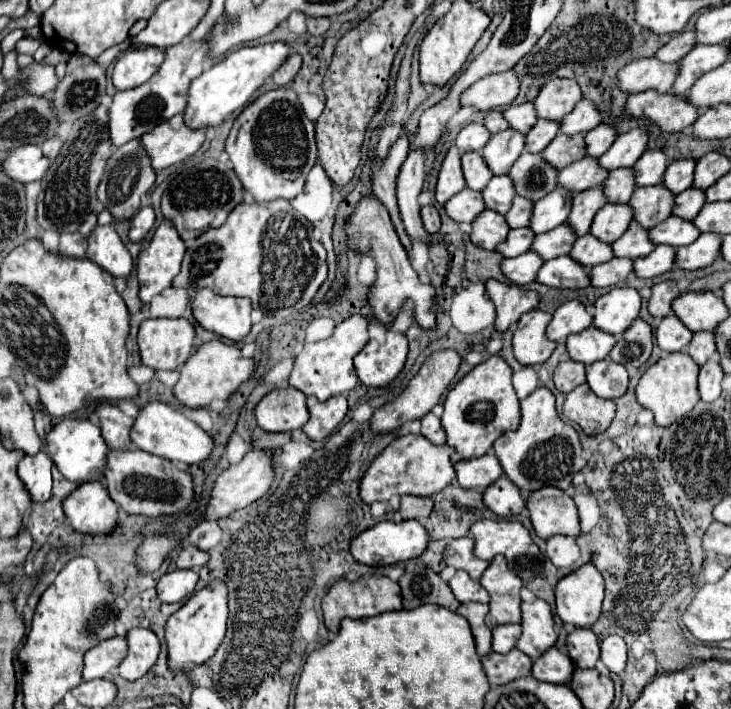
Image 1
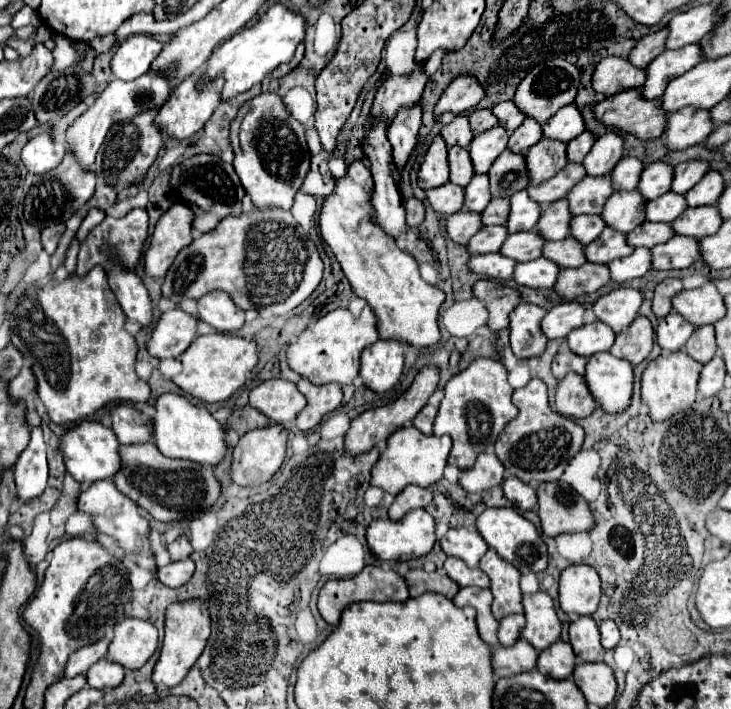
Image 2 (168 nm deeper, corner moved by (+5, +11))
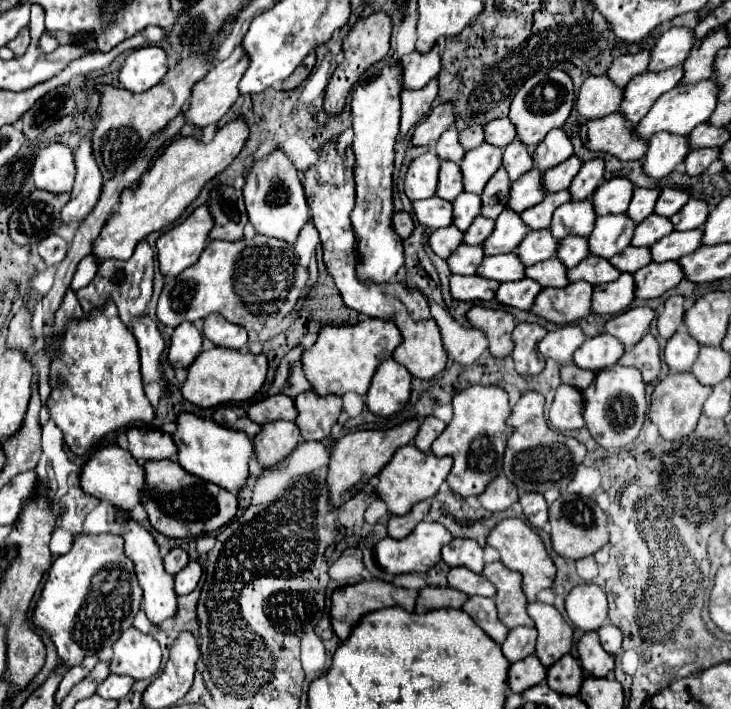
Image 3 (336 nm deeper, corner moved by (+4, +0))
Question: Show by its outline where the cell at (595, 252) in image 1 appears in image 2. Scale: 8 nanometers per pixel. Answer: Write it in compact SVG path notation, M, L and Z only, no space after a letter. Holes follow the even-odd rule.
M569 236L567 240L547 242L543 246L543 256L557 262L561 268L577 268L587 262L587 260L583 260L583 248L585 246L579 244L579 240Z

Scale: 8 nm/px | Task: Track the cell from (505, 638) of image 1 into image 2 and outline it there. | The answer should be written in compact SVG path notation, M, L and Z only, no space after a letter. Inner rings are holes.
M511 614L511 616L507 616L507 618L501 618L501 620L499 620L499 632L497 632L499 644L501 644L501 646L511 646L511 644L515 644L515 640L517 640L519 634L521 634L523 624L525 624L523 614Z

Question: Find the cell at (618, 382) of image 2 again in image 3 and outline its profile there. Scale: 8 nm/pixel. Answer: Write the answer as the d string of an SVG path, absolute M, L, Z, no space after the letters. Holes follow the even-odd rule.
M612 365L604 371L596 373L594 383L584 391L584 421L586 429L594 437L594 441L604 449L624 449L632 445L642 429L644 415L646 415L646 383L636 367Z

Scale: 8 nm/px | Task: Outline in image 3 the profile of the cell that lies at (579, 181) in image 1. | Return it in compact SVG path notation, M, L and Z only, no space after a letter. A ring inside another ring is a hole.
M558 191L554 195L546 195L542 203L526 209L520 213L520 219L524 221L524 225L528 225L528 229L532 231L540 231L540 229L548 229L552 215L556 211L556 207L560 207L562 203L570 201L570 193L568 191Z

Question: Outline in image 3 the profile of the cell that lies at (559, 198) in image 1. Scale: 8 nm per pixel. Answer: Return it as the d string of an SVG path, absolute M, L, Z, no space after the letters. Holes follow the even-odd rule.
M502 211L496 219L492 235L484 241L484 255L500 255L500 253L512 253L524 235L528 233L528 227L522 223L520 215L514 211Z

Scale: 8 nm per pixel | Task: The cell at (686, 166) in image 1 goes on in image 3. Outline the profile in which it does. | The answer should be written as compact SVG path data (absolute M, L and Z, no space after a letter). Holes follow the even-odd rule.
M634 189L634 195L632 195L632 201L630 201L630 207L628 207L626 215L634 223L644 221L654 211L656 199L658 199L658 191L656 189Z

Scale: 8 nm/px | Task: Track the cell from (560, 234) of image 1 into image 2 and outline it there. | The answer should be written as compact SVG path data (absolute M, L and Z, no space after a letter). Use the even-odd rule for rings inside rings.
M535 230L531 232L517 232L515 236L509 236L501 248L503 256L509 256L517 262L529 262L543 254L543 240L535 236Z

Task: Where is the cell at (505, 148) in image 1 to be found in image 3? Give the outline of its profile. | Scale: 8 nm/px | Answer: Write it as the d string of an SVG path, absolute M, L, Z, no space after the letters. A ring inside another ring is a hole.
M482 143L480 147L468 151L460 163L464 191L480 195L488 179L498 171L502 163L502 149Z

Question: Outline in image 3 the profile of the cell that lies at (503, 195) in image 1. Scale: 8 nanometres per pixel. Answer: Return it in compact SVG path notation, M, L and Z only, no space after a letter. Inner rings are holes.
M460 193L452 203L452 225L456 225L460 231L466 231L474 217L480 215L480 197L474 193Z

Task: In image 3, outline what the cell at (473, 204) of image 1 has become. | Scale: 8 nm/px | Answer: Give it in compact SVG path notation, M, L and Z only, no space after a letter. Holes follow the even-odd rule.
M430 197L430 199L416 201L412 207L418 223L426 225L432 231L440 227L448 227L452 223L452 203L444 199Z

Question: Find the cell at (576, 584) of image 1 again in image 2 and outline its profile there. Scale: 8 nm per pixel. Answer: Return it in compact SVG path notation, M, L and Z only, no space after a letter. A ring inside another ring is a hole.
M573 564L561 572L559 578L559 606L565 614L587 614L597 610L601 598L601 580L595 568L587 564Z

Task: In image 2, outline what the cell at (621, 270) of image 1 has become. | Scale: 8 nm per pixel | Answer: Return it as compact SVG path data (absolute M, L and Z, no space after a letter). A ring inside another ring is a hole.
M583 264L579 268L563 268L559 272L555 292L565 300L575 300L581 294L595 292L609 282L609 266L605 264Z

